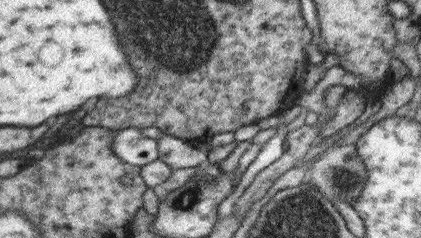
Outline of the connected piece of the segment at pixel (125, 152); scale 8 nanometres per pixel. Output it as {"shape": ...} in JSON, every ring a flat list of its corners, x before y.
{"shape":[[136,127,125,128,114,134,113,154,117,155,126,164,133,164,141,168,144,164,159,158,158,141,141,134]]}

